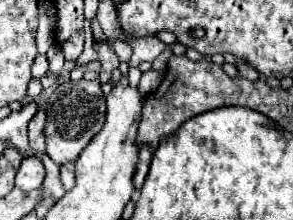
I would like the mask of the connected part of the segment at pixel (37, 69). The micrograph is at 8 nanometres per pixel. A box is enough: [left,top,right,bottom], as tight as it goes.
[32,54,48,78]

